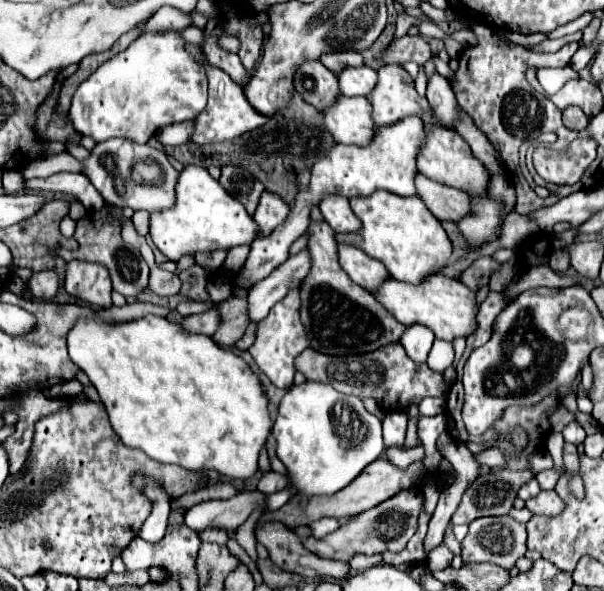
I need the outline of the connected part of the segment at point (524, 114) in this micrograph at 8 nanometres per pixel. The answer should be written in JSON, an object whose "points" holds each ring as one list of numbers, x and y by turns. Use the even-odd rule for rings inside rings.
{"points":[[473,23,471,31,477,37,477,43,469,49,461,51,459,55,459,69,455,71,451,79,451,87,455,91,455,97,461,105,461,109,475,121,475,125,487,135,487,139,495,145,495,149,501,153,503,163,509,171,509,177,513,179,513,185,517,189,517,205,515,209,519,213,527,213,531,209,537,209,545,205,545,199,539,199,537,193,529,187,527,179,523,177,519,169,519,147,525,139,529,139,529,133,561,133,565,139,575,139,577,135,569,131,561,123,561,111,541,93,537,93,527,81,525,81,525,69,529,65,547,65,547,67,565,67,569,65,571,55,577,51,579,43,567,43,555,53,537,53,531,49,525,49,521,45,511,45,507,49,497,45,497,39,493,31,483,23]]}

